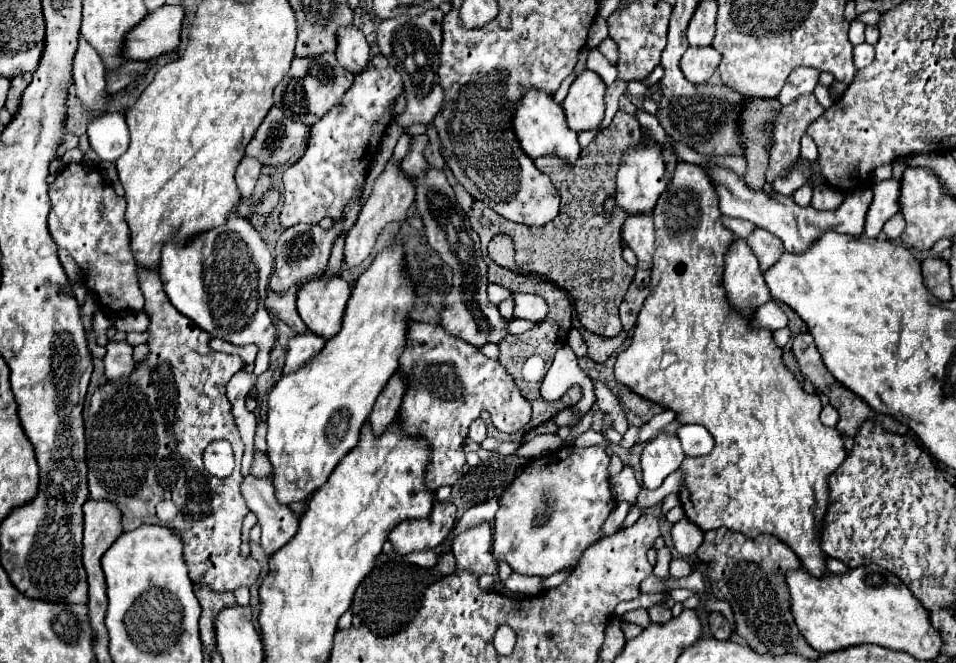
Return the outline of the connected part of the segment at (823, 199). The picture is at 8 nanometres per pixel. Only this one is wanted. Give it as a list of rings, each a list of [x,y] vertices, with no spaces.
[[[817,186],[813,190],[813,198],[811,198],[811,206],[817,210],[835,210],[841,202],[845,200],[845,194],[839,190],[833,190],[829,186]]]

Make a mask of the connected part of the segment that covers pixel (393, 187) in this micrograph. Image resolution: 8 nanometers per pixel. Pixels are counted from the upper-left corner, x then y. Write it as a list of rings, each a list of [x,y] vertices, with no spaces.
[[[389,160],[383,174],[375,180],[373,194],[371,194],[369,202],[363,206],[363,210],[357,218],[357,224],[349,230],[349,234],[345,238],[345,258],[343,258],[345,264],[349,268],[361,266],[371,256],[371,250],[377,242],[377,236],[383,232],[383,228],[391,220],[405,220],[405,212],[413,204],[413,200],[415,200],[415,186],[411,184],[409,178],[403,176],[399,164],[393,164],[393,160]]]

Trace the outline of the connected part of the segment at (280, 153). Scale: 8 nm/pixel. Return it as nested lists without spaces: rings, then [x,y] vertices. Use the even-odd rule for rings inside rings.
[[[275,106],[265,116],[263,124],[249,142],[245,154],[257,158],[263,166],[281,168],[297,154],[305,142],[307,126],[285,118]]]

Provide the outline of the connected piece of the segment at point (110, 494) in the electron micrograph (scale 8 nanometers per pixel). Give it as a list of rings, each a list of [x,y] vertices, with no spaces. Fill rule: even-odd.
[[[137,270],[139,284],[145,296],[145,312],[151,318],[149,324],[149,358],[137,366],[133,376],[119,378],[115,382],[107,382],[97,388],[91,396],[89,418],[87,418],[87,480],[89,480],[89,496],[113,500],[123,512],[123,530],[135,530],[141,524],[155,524],[155,506],[161,500],[173,500],[179,508],[175,520],[167,526],[177,530],[185,542],[185,562],[189,566],[189,576],[193,584],[205,584],[213,588],[213,592],[233,592],[241,586],[251,586],[259,576],[259,562],[243,558],[239,552],[239,536],[241,522],[249,508],[241,496],[241,456],[243,444],[237,432],[237,424],[233,424],[233,412],[229,400],[225,396],[225,386],[233,372],[243,368],[243,360],[239,356],[215,352],[209,348],[209,336],[201,332],[187,316],[177,312],[169,298],[163,292],[163,284],[159,280],[157,270]],[[215,440],[227,440],[235,452],[235,470],[229,478],[215,478],[203,466],[203,450]]]

